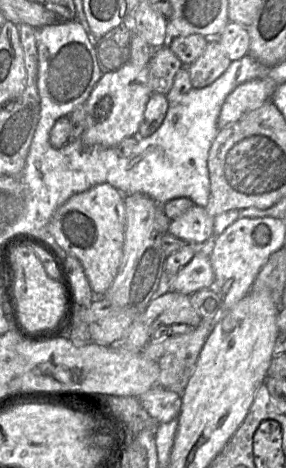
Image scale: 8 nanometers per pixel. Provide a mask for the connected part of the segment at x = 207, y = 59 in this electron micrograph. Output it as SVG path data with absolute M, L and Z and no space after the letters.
M208 38L203 54L187 67L192 87L204 88L212 84L226 71L231 62L218 40Z

